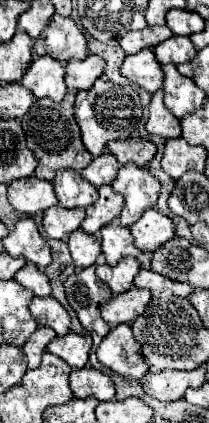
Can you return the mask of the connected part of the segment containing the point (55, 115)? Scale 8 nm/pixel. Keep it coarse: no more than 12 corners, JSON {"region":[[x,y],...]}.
{"region":[[74,96],[42,98],[22,118],[36,178],[92,162]]}

